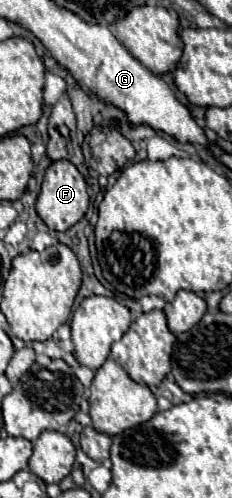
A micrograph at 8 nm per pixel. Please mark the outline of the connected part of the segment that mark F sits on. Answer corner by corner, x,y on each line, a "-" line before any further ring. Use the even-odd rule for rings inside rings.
64,159
62,161
52,161
50,167
46,169
46,173
44,173
42,189
40,189
40,195
36,199
38,217
52,231
66,231
84,217
84,213
88,211
88,205
90,205
88,185
86,185
84,177
80,175
80,171
70,161
64,161

